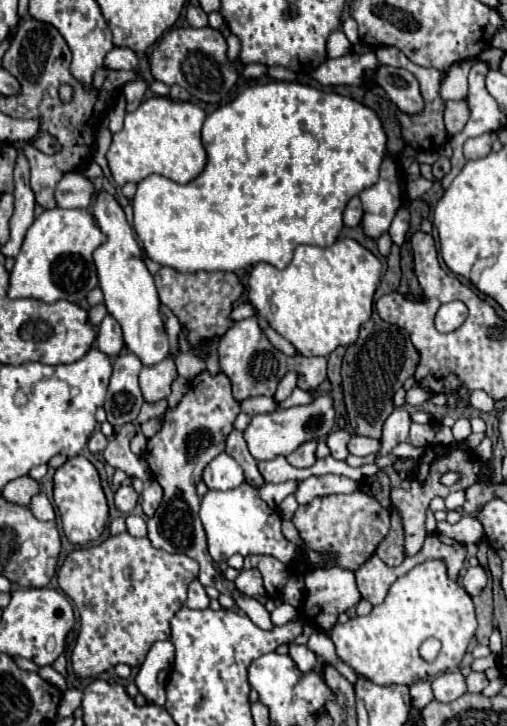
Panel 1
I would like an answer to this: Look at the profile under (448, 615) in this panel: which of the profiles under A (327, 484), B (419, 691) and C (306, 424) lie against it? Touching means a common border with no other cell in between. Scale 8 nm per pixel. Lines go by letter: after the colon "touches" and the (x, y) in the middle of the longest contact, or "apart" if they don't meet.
A: apart
B: touches (419, 680)
C: apart

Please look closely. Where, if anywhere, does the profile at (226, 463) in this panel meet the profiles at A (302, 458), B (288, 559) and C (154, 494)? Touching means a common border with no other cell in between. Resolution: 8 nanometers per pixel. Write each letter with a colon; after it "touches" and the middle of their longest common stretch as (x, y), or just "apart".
A: apart
B: touches (228, 488)
C: apart

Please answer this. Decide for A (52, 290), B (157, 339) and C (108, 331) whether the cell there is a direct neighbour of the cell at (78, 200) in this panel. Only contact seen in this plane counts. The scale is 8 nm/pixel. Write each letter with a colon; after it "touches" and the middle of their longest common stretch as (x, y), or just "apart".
A: touches (73, 208)
B: touches (93, 200)
C: apart

